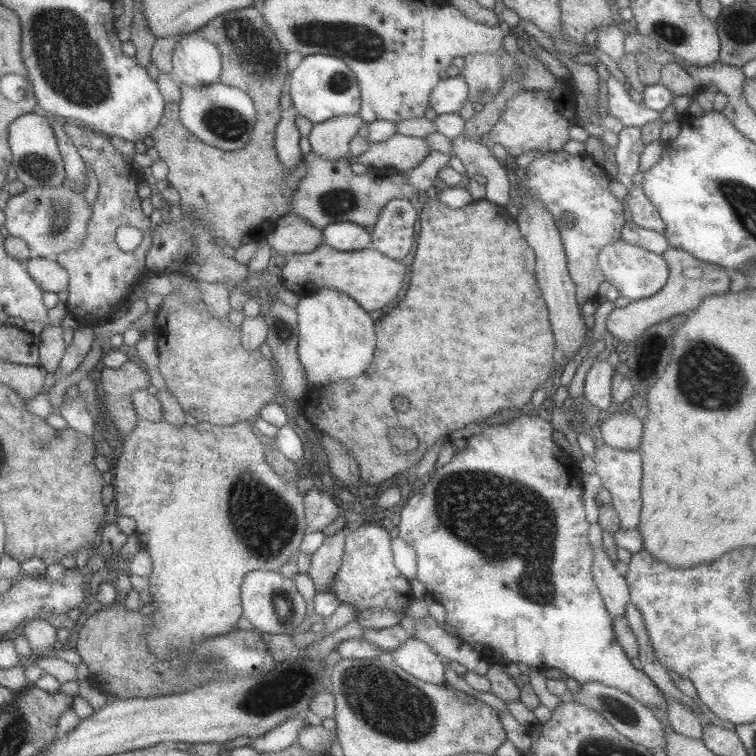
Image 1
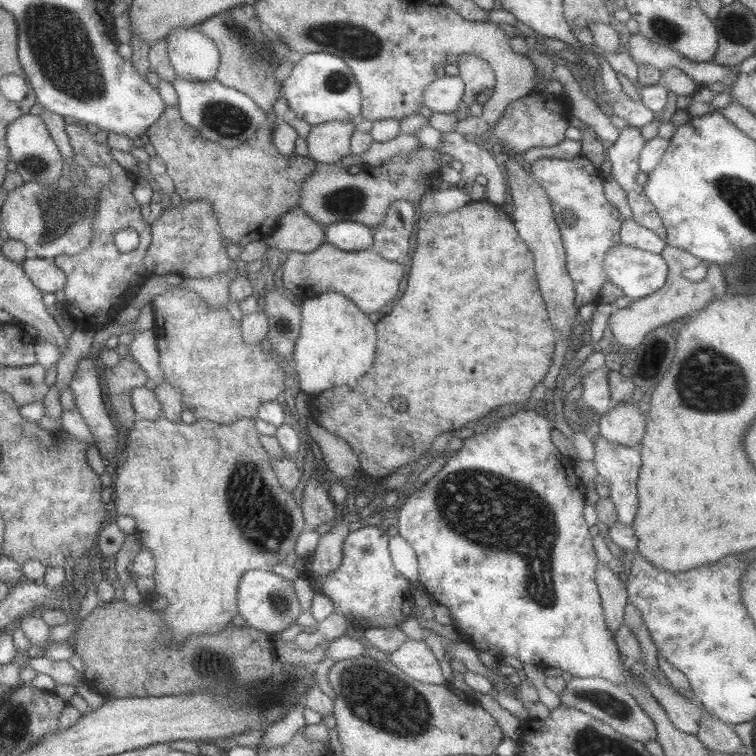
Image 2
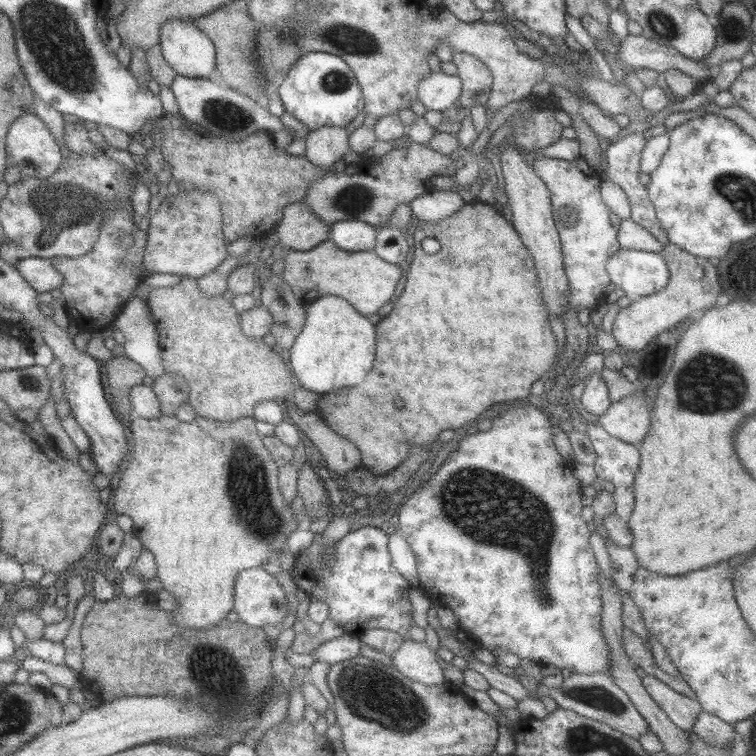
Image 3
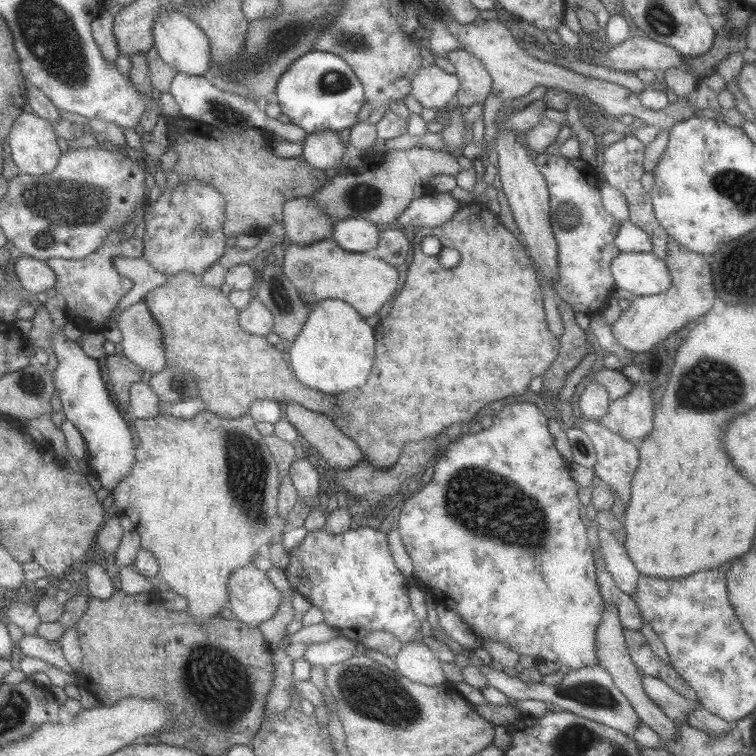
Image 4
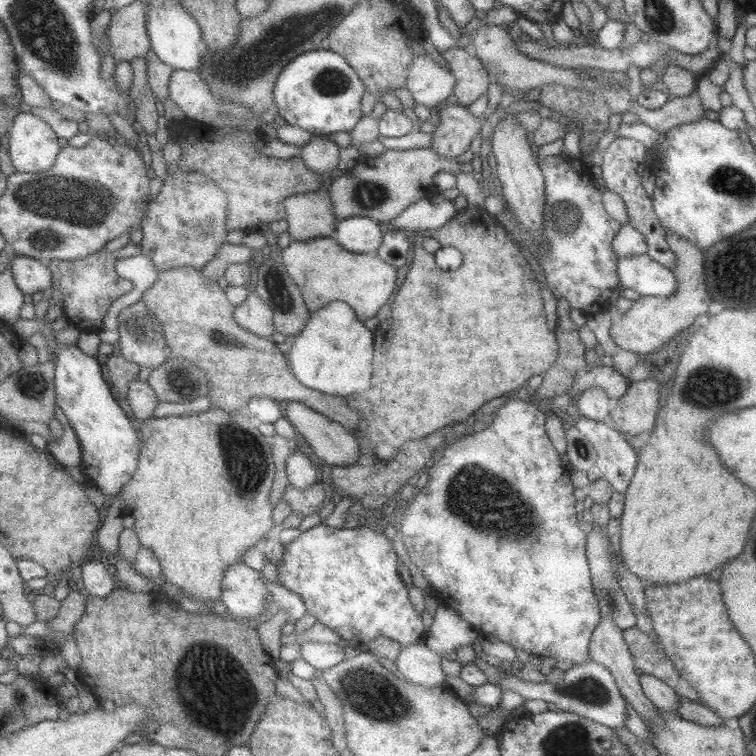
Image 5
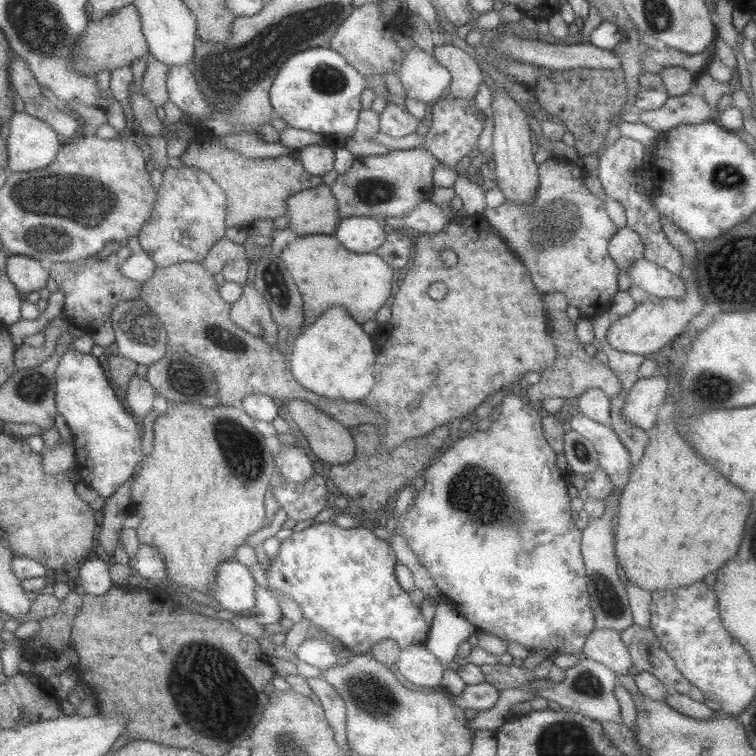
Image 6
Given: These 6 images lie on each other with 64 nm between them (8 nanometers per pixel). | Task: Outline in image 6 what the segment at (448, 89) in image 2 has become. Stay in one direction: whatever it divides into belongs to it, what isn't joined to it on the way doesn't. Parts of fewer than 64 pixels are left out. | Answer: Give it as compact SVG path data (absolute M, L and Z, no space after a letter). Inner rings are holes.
M418 45L406 51L399 77L410 98L433 105L438 99L448 95L450 71L442 66L434 55L426 53Z

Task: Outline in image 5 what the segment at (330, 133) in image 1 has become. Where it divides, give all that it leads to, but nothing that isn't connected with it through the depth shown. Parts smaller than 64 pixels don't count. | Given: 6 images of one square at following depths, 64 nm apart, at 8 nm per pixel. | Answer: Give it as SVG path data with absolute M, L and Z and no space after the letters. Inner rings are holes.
M315 135L315 139L306 146L303 147L302 158L304 161L308 163L308 167L310 167L314 172L332 172L332 170L336 170L338 166L340 166L340 160L342 160L342 147L338 146L336 142L330 140L328 135Z

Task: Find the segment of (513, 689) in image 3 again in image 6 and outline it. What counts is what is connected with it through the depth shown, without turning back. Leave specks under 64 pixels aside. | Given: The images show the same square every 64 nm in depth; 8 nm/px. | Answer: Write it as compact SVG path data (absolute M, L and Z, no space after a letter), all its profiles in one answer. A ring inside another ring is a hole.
M585 657L573 667L565 670L565 679L552 684L544 689L530 689L534 696L541 696L546 700L558 702L565 710L567 708L577 708L584 716L588 716L595 721L616 722L621 721L620 705L614 696L614 686L618 684L618 677L611 668L601 662Z

